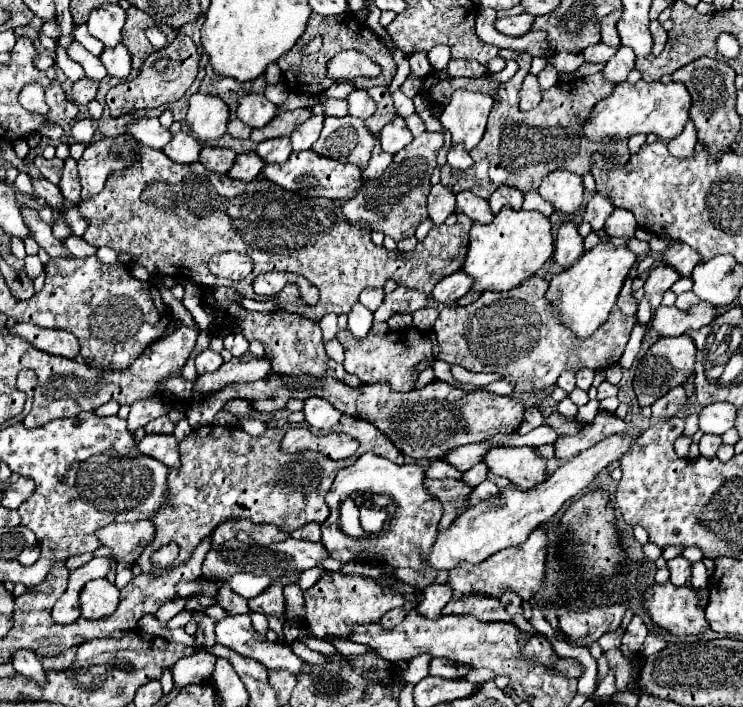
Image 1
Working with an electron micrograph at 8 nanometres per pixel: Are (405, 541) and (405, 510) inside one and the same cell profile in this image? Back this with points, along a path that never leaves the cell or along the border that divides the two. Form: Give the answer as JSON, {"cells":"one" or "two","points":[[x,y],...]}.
{"cells":"one","points":[[404,526]]}

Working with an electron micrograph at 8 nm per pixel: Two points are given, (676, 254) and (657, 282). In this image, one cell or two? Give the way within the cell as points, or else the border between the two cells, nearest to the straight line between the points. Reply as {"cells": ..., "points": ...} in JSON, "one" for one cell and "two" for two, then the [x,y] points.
{"cells":"two","points":[[660,261],[666,263],[667,265],[671,265],[673,269],[676,269],[676,272],[679,272],[679,275],[681,277]]}

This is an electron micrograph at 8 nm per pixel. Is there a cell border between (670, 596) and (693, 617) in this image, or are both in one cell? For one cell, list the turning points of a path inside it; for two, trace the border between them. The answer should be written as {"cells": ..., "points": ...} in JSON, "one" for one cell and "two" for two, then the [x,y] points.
{"cells":"one","points":[[678,609]]}

